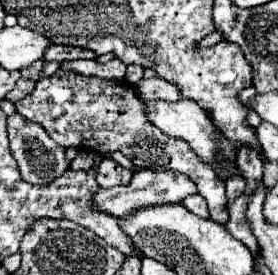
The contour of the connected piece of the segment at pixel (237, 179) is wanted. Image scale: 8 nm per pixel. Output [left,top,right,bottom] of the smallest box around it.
[227,175,245,201]

